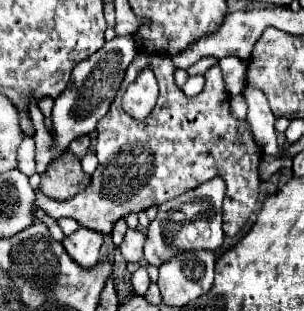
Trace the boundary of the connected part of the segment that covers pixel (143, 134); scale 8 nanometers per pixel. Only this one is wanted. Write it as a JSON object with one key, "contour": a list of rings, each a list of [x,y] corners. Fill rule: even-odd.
{"contour":[[[138,54],[128,66],[108,114],[98,122],[98,170],[92,174],[92,184],[66,202],[44,198],[42,192],[36,192],[36,208],[42,208],[50,218],[58,220],[68,216],[78,220],[84,228],[110,234],[112,226],[126,214],[146,210],[154,204],[160,206],[214,176],[222,176],[229,191],[229,197],[222,205],[223,231],[228,238],[238,236],[258,204],[258,164],[262,152],[254,142],[250,124],[246,120],[236,122],[236,118],[230,116],[230,98],[224,90],[220,66],[214,64],[208,68],[204,78],[204,90],[198,96],[188,98],[174,84],[174,64],[170,58],[146,58],[146,54]],[[146,66],[152,66],[158,78],[160,96],[152,114],[146,120],[136,122],[122,110],[120,100],[124,88],[128,88]]]}

